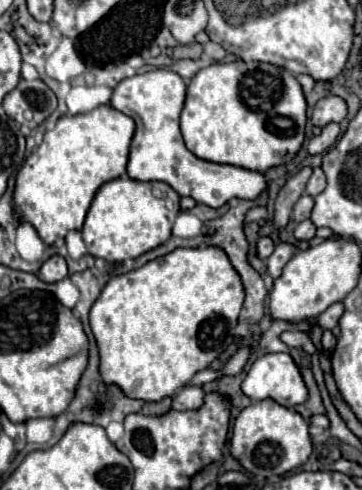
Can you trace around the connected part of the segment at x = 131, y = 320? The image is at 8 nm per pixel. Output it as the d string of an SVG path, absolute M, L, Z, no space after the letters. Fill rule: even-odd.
M218 247L174 249L146 265L112 277L90 309L90 329L100 351L100 377L106 385L118 385L126 397L146 403L172 397L190 383L194 373L210 367L226 345L234 341L234 329L244 303L244 287Z

